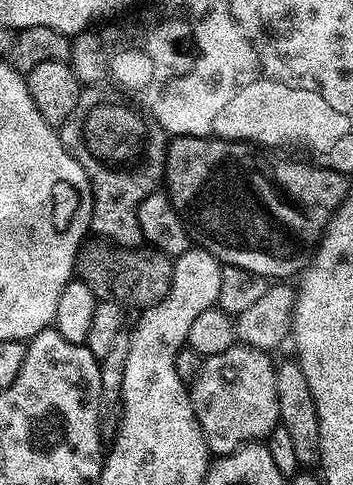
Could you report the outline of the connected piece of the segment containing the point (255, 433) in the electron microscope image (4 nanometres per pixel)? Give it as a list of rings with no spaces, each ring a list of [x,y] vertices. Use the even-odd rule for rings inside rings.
[[[237,343],[231,348],[222,350],[222,354],[207,357],[200,367],[200,373],[190,384],[192,409],[204,440],[208,443],[209,453],[217,457],[236,452],[246,444],[263,441],[280,423],[278,410],[278,386],[276,385],[276,364],[263,348],[250,348],[246,344]]]

